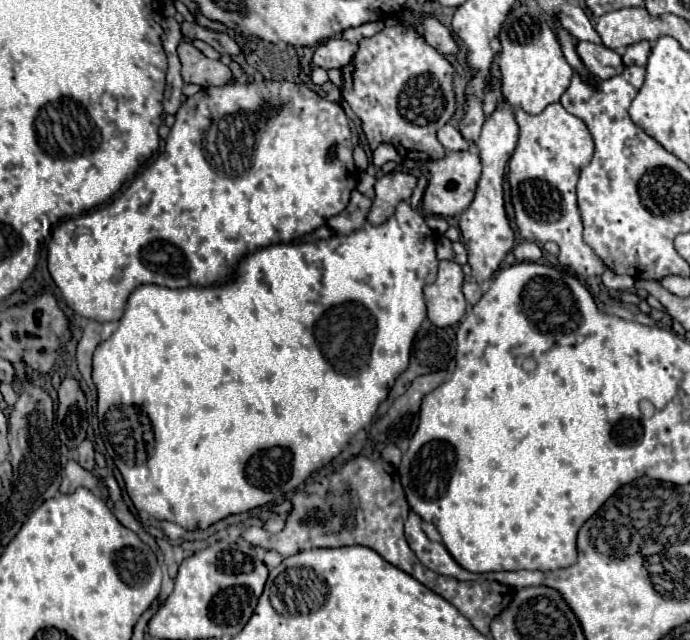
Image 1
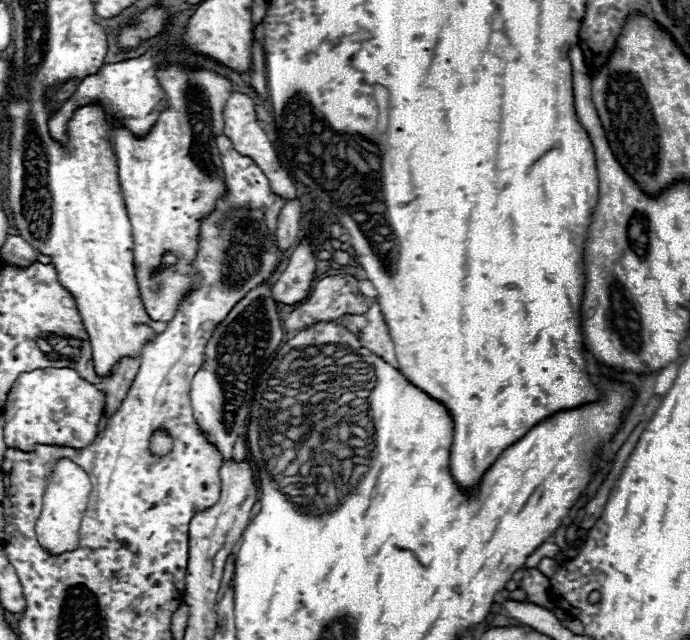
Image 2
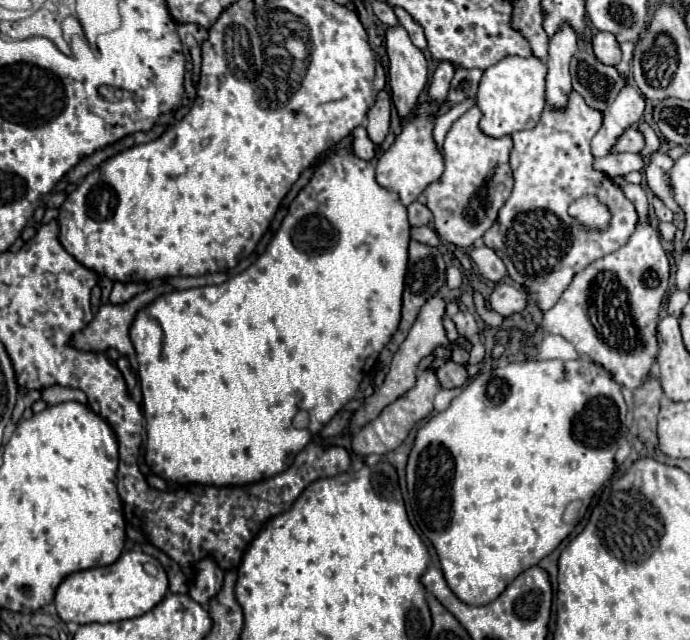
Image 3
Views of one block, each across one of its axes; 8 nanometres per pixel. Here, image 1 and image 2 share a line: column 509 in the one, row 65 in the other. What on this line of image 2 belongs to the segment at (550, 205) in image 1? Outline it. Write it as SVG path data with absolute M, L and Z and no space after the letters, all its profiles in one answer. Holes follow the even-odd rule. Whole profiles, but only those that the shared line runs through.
M164 62L158 70L160 84L168 94L170 108L164 110L146 138L136 138L124 128L114 128L114 154L118 164L118 182L124 198L124 206L130 218L134 234L134 264L136 278L140 286L140 296L148 316L156 322L170 322L178 310L180 300L200 286L200 274L194 266L200 246L200 222L210 216L216 208L216 202L226 196L226 176L216 146L216 138L224 130L224 106L230 96L230 80L222 78L216 72L208 70L186 70L182 64ZM170 252L178 260L174 266L168 266L156 272L162 264L162 256Z

